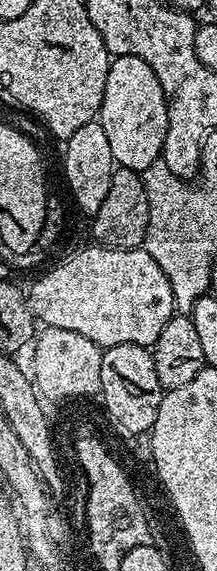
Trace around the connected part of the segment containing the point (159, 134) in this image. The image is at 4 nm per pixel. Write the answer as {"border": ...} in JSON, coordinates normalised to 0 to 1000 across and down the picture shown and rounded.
{"border":[[[608,98],[516,103],[447,214],[484,228],[484,243],[544,292],[654,305],[687,291],[737,285],[779,200],[742,144],[724,144],[724,130],[705,130],[687,109],[650,109],[650,102]]]}

